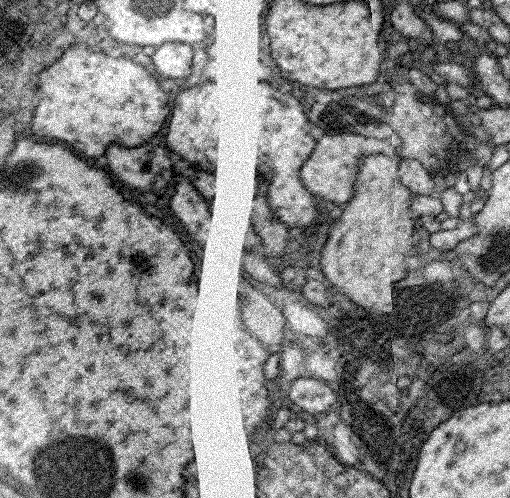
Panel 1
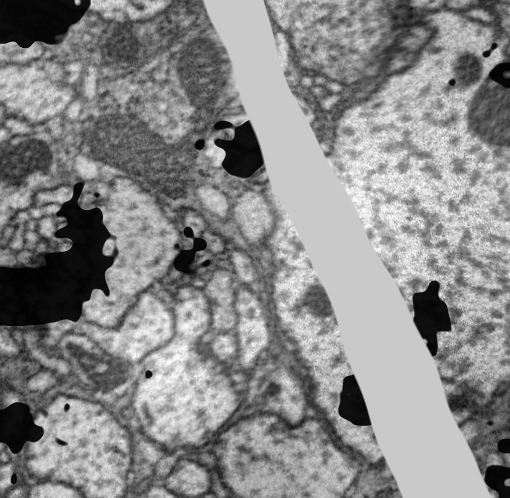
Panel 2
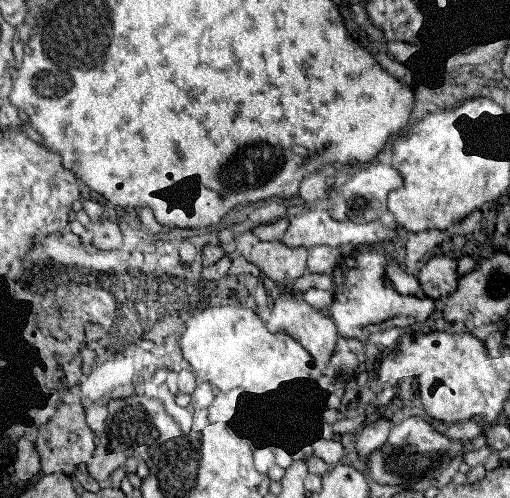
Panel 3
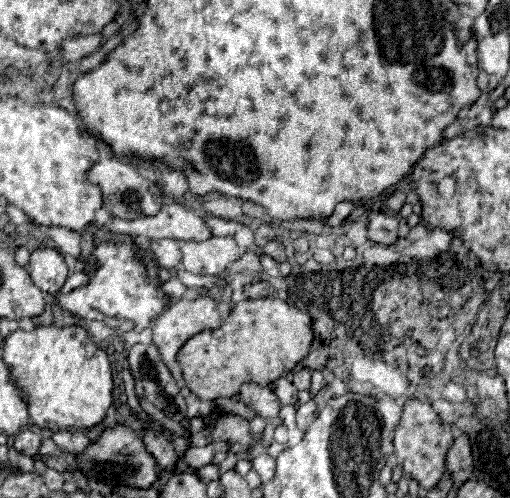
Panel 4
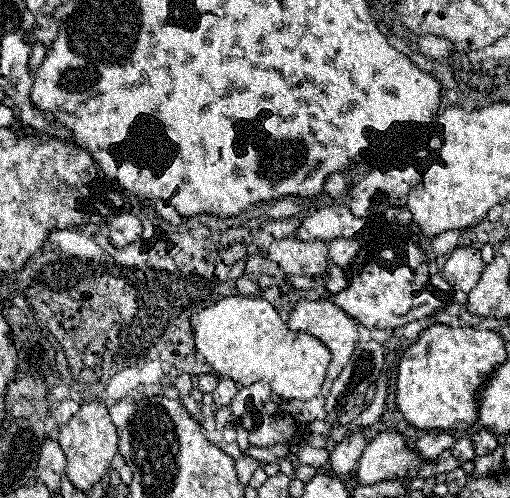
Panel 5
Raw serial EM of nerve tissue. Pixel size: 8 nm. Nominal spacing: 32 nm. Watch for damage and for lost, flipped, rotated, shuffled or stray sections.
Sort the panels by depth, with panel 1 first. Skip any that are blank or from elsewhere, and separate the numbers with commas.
1, 2, 5, 4, 3

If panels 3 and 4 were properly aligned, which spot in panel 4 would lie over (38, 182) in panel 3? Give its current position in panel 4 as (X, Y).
(450, 176)

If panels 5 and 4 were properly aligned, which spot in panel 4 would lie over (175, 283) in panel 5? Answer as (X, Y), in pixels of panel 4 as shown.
(334, 283)

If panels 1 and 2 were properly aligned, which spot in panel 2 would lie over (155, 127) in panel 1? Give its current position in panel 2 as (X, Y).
(242, 424)

